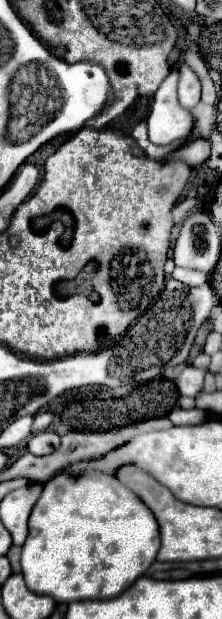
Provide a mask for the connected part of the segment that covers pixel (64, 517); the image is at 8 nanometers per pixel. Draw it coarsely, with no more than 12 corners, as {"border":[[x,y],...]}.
{"border":[[119,479],[45,483],[21,567],[57,603],[147,573],[159,527]]}

